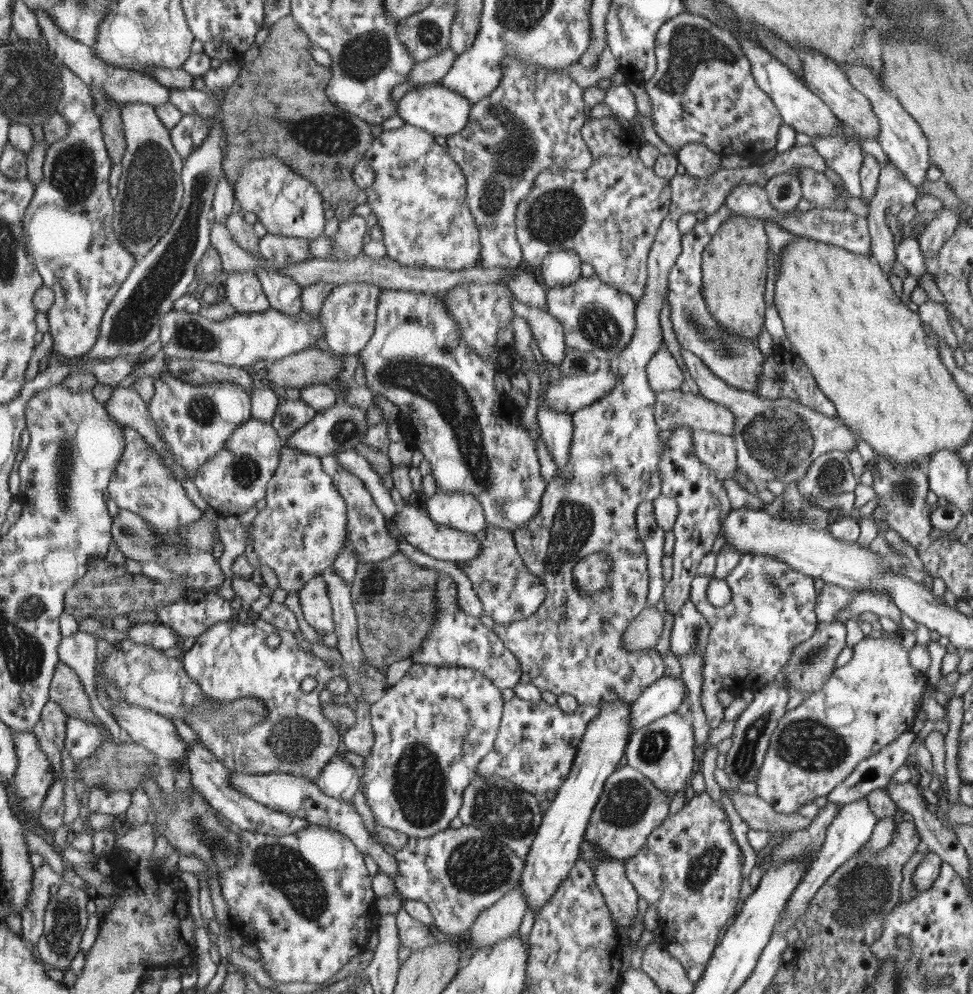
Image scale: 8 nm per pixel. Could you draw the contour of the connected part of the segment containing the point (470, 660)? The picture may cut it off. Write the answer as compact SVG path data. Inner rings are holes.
M446 572L440 574L436 596L436 619L430 633L424 637L422 645L414 649L412 660L418 664L433 666L463 666L479 670L491 679L498 689L513 688L518 684L524 670L514 653L510 654L502 646L501 638L480 621L480 615L466 614L458 605L458 587ZM482 628L482 630L480 630Z

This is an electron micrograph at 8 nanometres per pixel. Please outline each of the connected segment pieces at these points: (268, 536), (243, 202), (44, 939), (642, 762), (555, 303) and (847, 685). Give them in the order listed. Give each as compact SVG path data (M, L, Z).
M285 441L280 455L278 469L266 489L267 507L257 512L247 536L252 538L252 550L258 555L259 561L276 573L279 586L288 593L299 592L308 580L321 576L324 570L330 568L346 545L348 510L332 476L322 469L318 456L287 448Z
M278 156L254 158L244 166L238 186L233 186L236 209L242 213L255 212L267 232L278 236L308 238L312 241L323 234L326 214L323 196L316 184L302 178L292 166L284 164Z
M68 883L60 884L58 892L51 896L44 916L44 933L37 945L44 965L61 970L63 973L69 970L74 957L80 951L80 942L88 925L88 902L89 899L82 889Z
M670 713L636 730L630 736L623 763L632 766L649 778L658 790L674 797L691 786L690 778L693 778L692 766L695 760L694 749L693 724L689 717Z
M598 275L580 277L565 287L547 291L547 309L560 322L569 350L592 353L602 364L618 357L636 332L636 308L632 295L616 289Z
M897 633L879 639L862 639L853 646L852 659L832 672L823 688L810 694L795 710L786 711L770 738L764 762L757 780L757 795L768 801L776 811L786 814L814 802L819 796L827 796L832 789L848 778L859 762L876 754L898 736L918 725L916 715L923 707L923 692L927 677L910 664L908 651L898 639Z

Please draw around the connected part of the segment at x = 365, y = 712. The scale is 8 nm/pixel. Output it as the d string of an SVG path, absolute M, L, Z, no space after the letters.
M358 697L357 701L356 726L352 726L352 729L346 731L344 744L349 752L363 756L366 761L366 757L370 757L374 744L372 724L370 724L370 704L361 697Z

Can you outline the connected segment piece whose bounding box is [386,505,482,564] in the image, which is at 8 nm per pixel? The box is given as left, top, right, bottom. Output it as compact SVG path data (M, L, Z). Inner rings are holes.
M412 505L405 506L400 512L396 513L392 521L386 522L386 529L394 540L398 540L397 542L404 540L404 542L412 544L414 548L418 548L420 552L434 559L450 561L456 564L469 562L482 549L482 542L474 534L466 534L466 532L460 532L460 530L438 524L429 517L429 514L425 510Z

